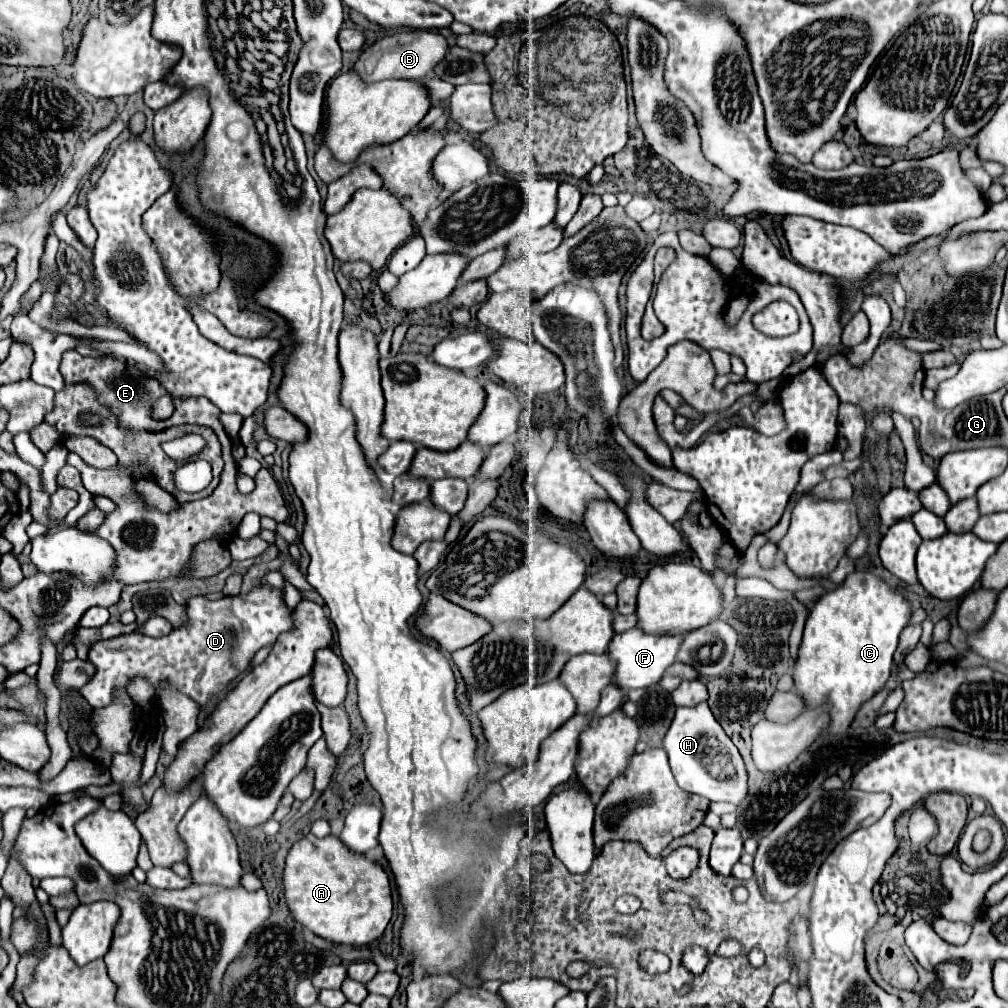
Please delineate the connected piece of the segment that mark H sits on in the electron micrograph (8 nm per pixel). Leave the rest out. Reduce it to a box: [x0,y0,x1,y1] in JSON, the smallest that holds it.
[664,702,748,804]

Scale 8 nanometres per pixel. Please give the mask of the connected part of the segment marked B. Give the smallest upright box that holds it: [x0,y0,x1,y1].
[352,30,448,82]

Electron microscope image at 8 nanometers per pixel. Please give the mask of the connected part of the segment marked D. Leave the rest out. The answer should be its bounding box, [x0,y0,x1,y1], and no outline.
[80,584,292,708]

